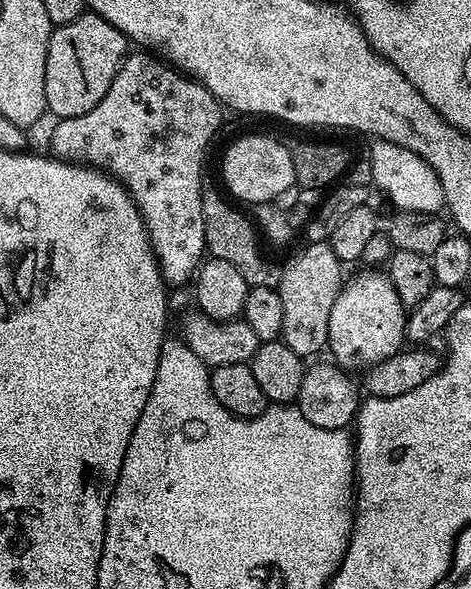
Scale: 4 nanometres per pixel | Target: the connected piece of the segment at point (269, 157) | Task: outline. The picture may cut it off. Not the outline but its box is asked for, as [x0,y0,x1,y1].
[224,136,296,206]

